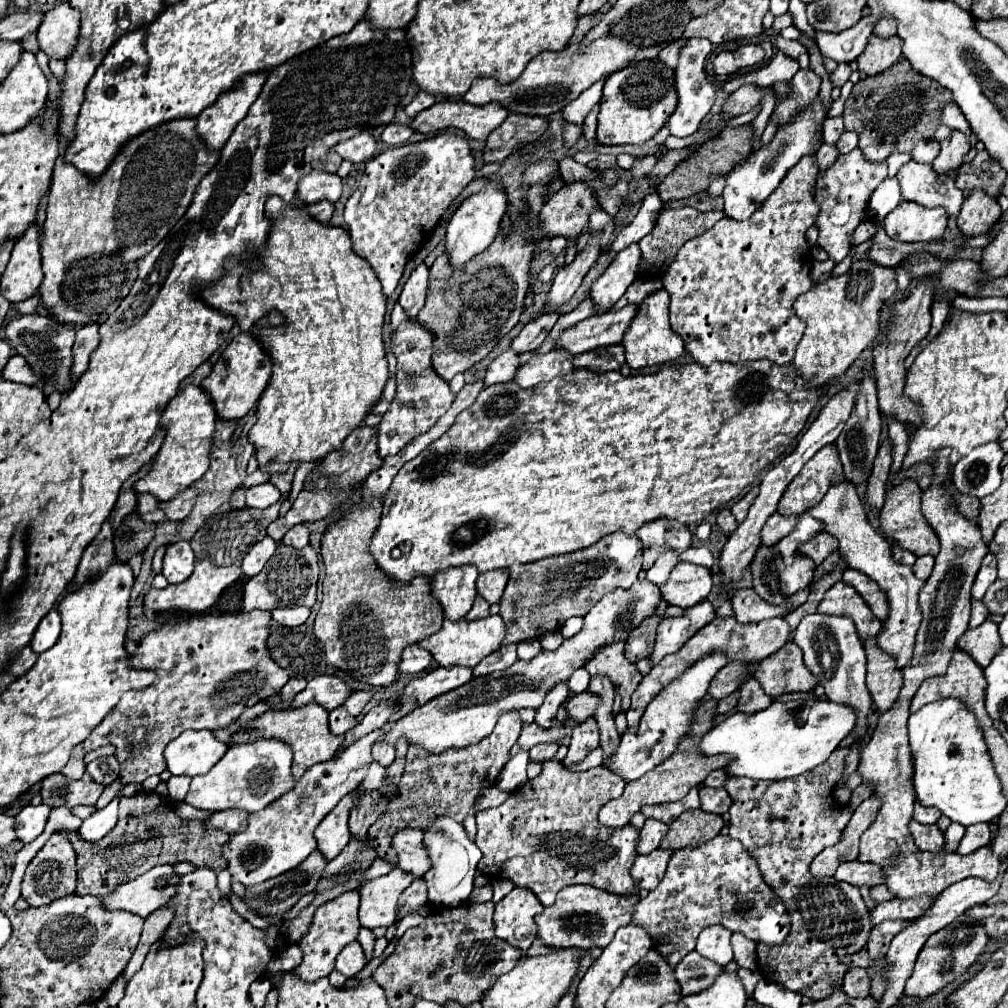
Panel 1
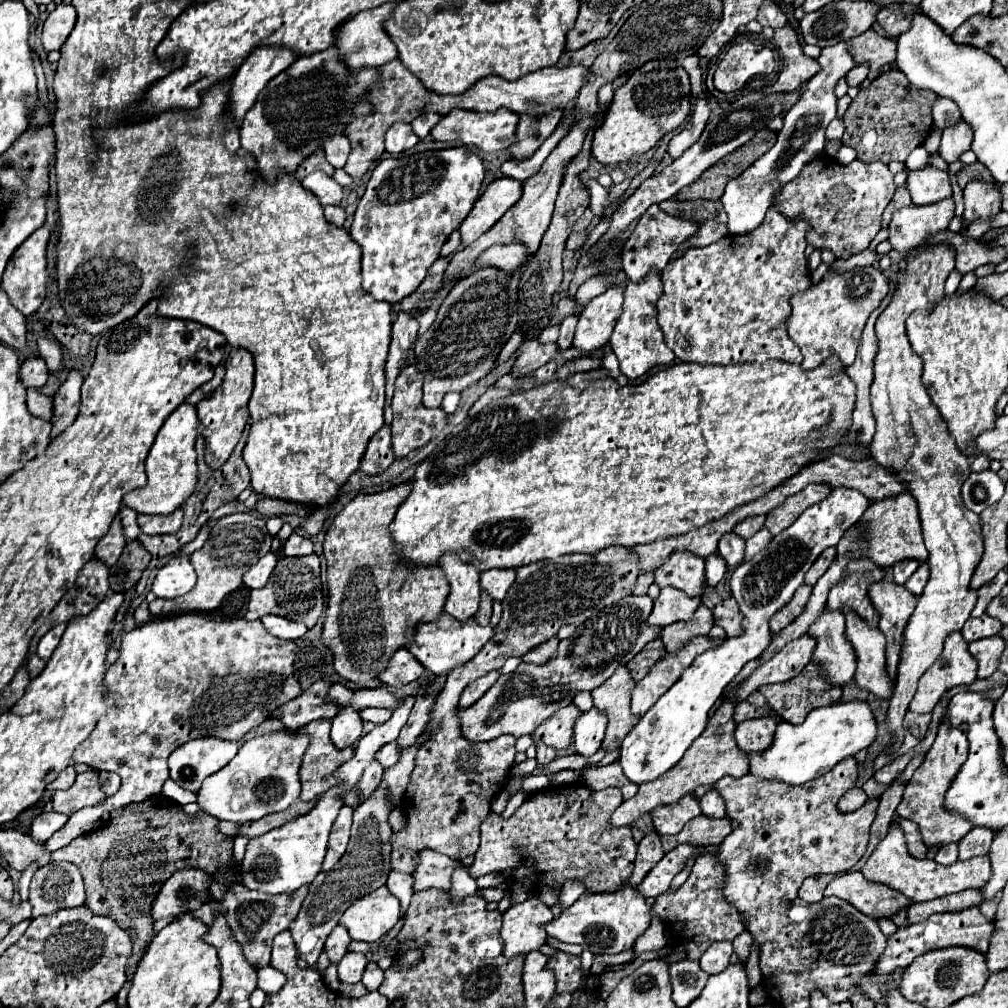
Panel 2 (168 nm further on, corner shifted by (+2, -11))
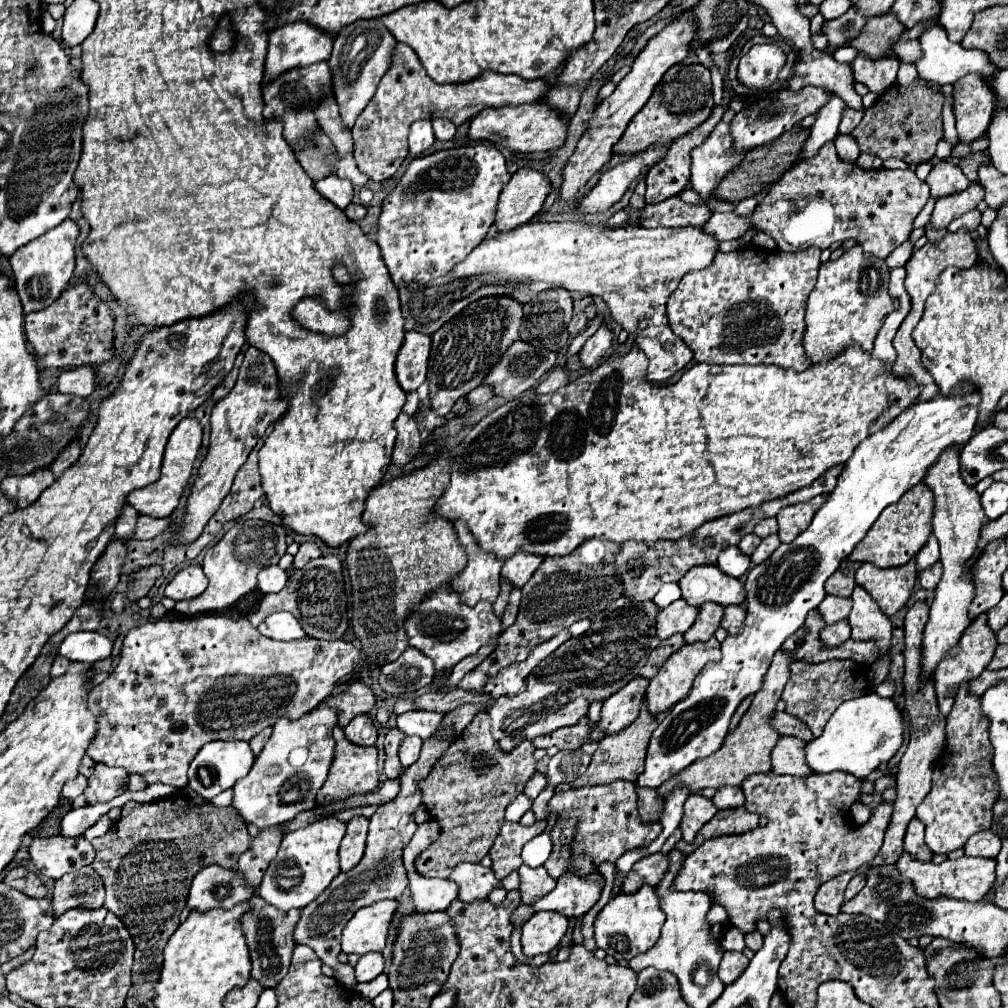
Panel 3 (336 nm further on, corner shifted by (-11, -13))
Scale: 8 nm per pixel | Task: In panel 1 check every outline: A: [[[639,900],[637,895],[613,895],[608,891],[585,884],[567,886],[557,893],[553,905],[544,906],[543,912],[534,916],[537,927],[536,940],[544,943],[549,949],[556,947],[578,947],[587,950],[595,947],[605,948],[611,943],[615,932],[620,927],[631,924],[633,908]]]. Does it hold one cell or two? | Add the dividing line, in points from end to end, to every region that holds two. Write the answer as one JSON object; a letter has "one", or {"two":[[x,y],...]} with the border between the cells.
{"A":"one"}

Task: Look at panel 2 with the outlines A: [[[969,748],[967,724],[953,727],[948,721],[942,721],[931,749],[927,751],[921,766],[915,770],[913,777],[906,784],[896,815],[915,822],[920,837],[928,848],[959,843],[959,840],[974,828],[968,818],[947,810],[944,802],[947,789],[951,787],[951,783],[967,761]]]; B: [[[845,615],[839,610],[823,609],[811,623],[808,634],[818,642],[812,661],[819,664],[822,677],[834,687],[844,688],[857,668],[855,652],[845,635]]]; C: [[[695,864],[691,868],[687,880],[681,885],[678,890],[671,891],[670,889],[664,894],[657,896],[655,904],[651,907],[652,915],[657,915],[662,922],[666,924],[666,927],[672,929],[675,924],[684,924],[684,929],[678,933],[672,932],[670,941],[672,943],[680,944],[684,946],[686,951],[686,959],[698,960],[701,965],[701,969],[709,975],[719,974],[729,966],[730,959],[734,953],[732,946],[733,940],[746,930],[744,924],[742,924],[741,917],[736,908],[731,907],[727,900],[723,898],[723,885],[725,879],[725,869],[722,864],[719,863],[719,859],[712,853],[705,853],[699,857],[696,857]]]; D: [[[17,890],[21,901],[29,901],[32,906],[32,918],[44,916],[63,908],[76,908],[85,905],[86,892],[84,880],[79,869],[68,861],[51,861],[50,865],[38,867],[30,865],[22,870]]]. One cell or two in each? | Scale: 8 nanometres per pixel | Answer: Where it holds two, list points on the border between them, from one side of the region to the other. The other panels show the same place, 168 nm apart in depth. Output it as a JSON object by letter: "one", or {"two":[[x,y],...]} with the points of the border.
{"A":"one","B":"one","C":{"two":[[731,943],[724,940],[714,941],[698,959]]},"D":{"two":[[38,867],[30,879],[27,894],[28,900]]}}

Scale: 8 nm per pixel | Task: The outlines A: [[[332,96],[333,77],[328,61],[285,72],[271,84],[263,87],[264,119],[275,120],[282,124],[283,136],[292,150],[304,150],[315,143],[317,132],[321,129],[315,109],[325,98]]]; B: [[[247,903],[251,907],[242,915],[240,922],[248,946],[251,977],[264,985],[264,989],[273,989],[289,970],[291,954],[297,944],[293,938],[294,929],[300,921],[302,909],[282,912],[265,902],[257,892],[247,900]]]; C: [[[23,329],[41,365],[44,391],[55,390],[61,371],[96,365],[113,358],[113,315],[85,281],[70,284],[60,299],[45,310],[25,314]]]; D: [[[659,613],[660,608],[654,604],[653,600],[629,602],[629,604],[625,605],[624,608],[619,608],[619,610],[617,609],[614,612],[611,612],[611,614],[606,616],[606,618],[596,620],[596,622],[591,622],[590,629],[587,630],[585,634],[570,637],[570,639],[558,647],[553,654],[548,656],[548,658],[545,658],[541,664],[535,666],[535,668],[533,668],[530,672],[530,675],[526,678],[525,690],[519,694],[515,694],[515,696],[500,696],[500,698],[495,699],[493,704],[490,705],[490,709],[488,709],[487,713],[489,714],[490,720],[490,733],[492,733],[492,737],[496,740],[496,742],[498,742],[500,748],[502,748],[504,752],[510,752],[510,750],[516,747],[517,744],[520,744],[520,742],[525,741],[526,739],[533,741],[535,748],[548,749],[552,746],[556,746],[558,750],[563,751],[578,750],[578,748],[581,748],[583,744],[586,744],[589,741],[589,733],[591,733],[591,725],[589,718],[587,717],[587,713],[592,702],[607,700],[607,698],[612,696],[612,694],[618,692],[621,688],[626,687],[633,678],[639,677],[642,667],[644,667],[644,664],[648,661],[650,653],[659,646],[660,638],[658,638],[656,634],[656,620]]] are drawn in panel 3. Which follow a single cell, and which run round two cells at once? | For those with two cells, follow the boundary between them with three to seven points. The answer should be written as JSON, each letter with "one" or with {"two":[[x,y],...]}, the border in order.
{"A":"one","B":"one","C":"one","D":{"two":[[586,715],[570,726],[558,727],[532,740]]}}

